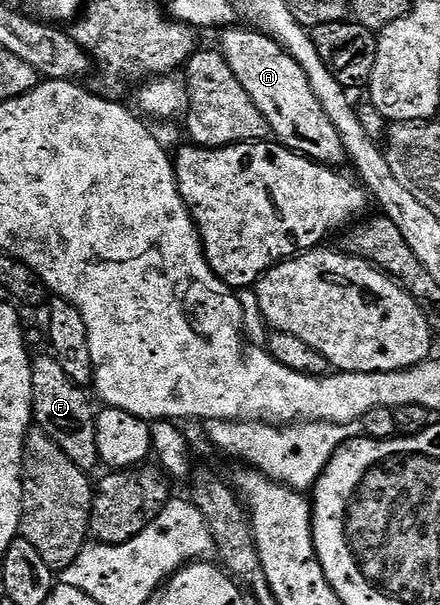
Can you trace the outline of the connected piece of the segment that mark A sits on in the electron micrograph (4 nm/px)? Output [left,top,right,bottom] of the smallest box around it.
[219,27,345,167]

